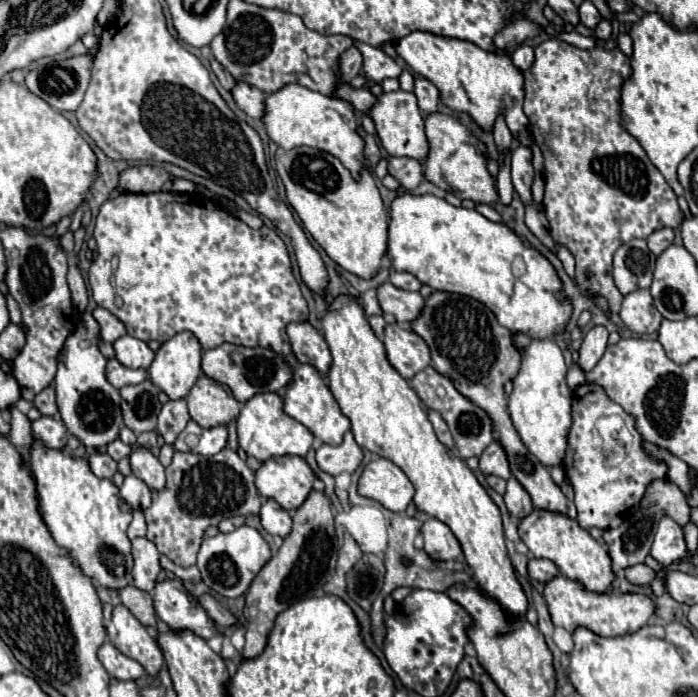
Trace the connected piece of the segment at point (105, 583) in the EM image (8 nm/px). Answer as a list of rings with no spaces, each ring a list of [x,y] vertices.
[[[40,441],[32,443],[32,453],[28,455],[30,459],[30,467],[32,473],[36,477],[36,485],[38,485],[38,497],[40,497],[40,511],[42,517],[54,537],[54,541],[68,551],[72,563],[90,579],[98,581],[102,587],[106,589],[122,589],[126,585],[132,585],[132,567],[134,567],[134,559],[132,559],[132,543],[126,535],[126,529],[132,521],[132,513],[124,513],[120,509],[120,493],[118,487],[110,481],[110,479],[98,479],[90,467],[86,459],[74,459],[72,455],[66,455],[64,451],[54,451],[54,449],[46,449]]]

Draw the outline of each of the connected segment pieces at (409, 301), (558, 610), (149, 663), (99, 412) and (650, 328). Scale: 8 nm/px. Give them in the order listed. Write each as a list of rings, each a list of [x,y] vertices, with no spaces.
[[[384,281],[376,289],[376,295],[382,311],[392,315],[402,327],[408,327],[408,323],[412,323],[424,307],[424,299],[420,293],[396,289],[390,281]]]
[[[558,575],[544,583],[544,599],[548,603],[552,623],[564,627],[570,633],[576,627],[586,627],[600,637],[618,637],[618,635],[638,631],[640,627],[650,623],[650,619],[654,617],[654,603],[646,595],[634,595],[634,593],[632,595],[628,595],[628,593],[598,595],[598,593],[586,591],[580,583],[570,581],[564,575]]]
[[[124,605],[114,607],[112,621],[106,627],[106,631],[110,643],[126,657],[138,661],[148,675],[160,673],[164,657],[156,639]]]
[[[90,313],[82,315],[82,325],[66,339],[64,349],[60,351],[58,357],[58,371],[54,379],[54,389],[56,389],[56,403],[58,403],[58,413],[60,419],[64,421],[66,429],[70,435],[80,439],[84,447],[106,447],[106,443],[112,443],[118,437],[118,431],[124,427],[122,421],[122,411],[120,411],[120,391],[112,387],[106,379],[106,357],[98,351],[96,339],[98,339],[98,323]]]
[[[636,289],[622,301],[620,319],[634,333],[656,333],[662,321],[648,289]]]

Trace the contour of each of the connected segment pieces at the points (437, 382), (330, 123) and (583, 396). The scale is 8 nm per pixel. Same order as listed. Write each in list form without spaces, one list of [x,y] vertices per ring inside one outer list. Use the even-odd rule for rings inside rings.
[[[426,367],[424,371],[420,371],[414,379],[412,379],[412,389],[418,393],[418,397],[422,399],[422,403],[430,409],[436,409],[440,411],[440,415],[444,417],[452,437],[454,437],[454,445],[460,453],[462,459],[470,459],[470,457],[480,457],[482,451],[494,441],[494,435],[492,435],[492,421],[490,417],[478,409],[474,403],[470,403],[466,397],[462,397],[452,381],[440,373],[436,373],[436,369],[432,367]]]
[[[288,83],[286,87],[266,95],[264,99],[264,115],[262,123],[266,127],[268,137],[282,149],[294,149],[294,147],[318,147],[322,151],[332,153],[342,161],[344,167],[348,167],[354,173],[354,179],[358,179],[358,173],[362,167],[368,167],[368,161],[364,159],[364,141],[356,133],[356,115],[350,103],[342,99],[334,99],[316,91],[310,91],[298,83]]]
[[[584,383],[574,389],[572,419],[574,423],[568,435],[564,469],[574,487],[578,523],[582,529],[612,529],[618,525],[618,517],[624,511],[640,503],[646,487],[654,479],[666,477],[668,465],[644,453],[642,437],[634,427],[634,419],[620,405],[610,401],[600,385]],[[614,415],[622,421],[622,425],[618,425],[620,429],[614,425]],[[622,427],[630,433],[630,441],[622,439]]]

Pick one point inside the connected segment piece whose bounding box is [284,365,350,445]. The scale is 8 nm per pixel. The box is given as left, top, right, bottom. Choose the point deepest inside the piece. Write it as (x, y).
(308, 399)

